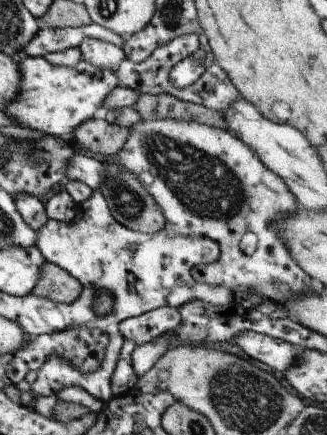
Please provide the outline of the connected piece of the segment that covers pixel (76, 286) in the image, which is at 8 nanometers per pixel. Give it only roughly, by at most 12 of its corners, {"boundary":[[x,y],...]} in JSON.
{"boundary":[[46,261],[30,294],[70,304],[82,285]]}

